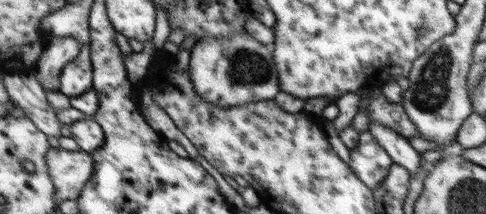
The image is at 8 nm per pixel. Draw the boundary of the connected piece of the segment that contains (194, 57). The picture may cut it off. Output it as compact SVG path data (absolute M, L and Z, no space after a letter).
M247 32L228 38L200 40L191 51L189 73L196 93L202 100L224 109L244 106L256 102L256 99L274 100L280 91L272 51Z

